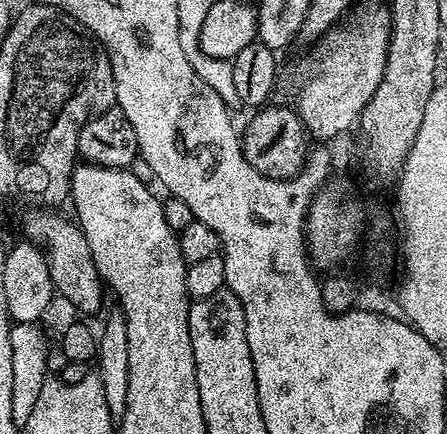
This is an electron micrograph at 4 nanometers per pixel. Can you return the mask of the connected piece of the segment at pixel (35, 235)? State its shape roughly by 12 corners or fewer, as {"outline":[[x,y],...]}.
{"outline":[[30,208],[52,284],[82,314],[102,306],[104,283],[77,221]]}

